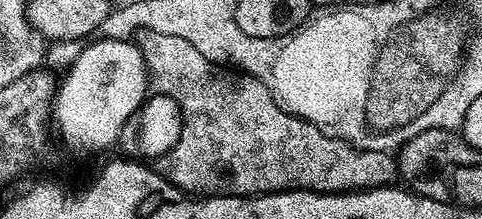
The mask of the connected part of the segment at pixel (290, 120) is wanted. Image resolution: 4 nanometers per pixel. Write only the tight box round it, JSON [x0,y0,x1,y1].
[139,31,398,197]

